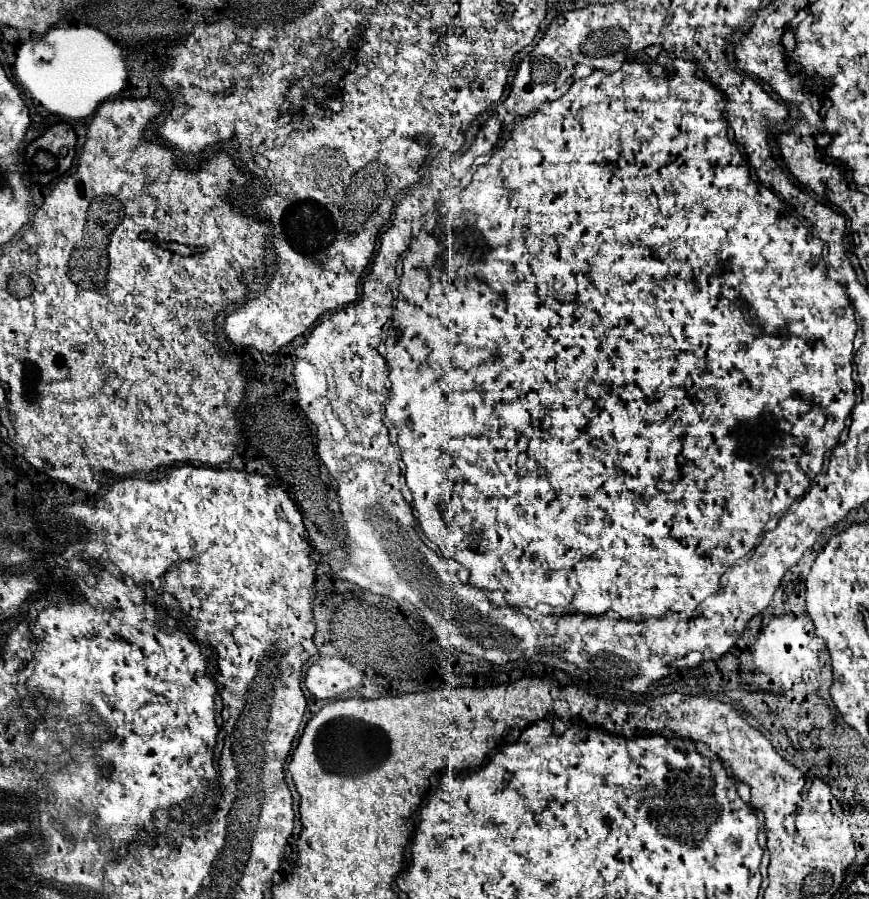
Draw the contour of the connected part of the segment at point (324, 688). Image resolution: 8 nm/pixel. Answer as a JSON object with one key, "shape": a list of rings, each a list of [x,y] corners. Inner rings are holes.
{"shape":[[[324,657],[306,671],[306,687],[316,699],[338,699],[362,683],[362,671],[342,657]]]}

